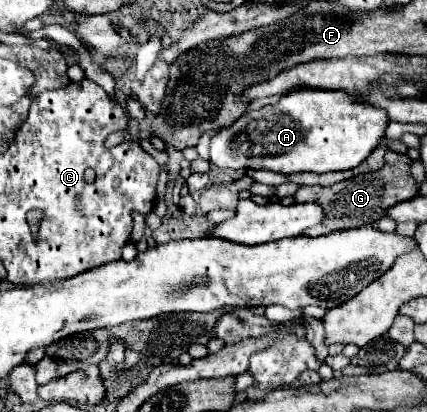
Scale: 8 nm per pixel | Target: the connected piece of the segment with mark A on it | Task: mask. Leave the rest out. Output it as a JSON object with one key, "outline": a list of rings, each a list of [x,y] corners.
{"outline":[[[297,90],[281,96],[277,104],[263,106],[259,112],[249,112],[241,116],[235,124],[221,130],[211,140],[211,162],[217,168],[233,170],[273,170],[281,174],[293,172],[331,172],[331,170],[351,170],[359,166],[379,144],[389,124],[389,116],[383,108],[375,108],[367,102],[357,102],[351,94],[343,90]]]}

